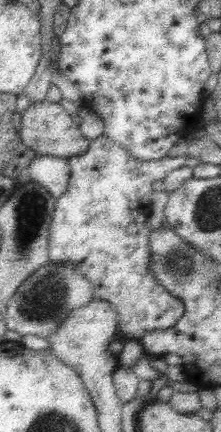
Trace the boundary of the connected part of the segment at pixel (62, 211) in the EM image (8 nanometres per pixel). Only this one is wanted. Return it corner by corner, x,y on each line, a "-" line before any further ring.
99,136
93,139
89,149
81,155
68,158
71,170
69,188
67,192
57,199
54,215
50,224
48,242
49,259
55,263
77,265
81,275
85,275
93,285
95,299
102,298
113,305
117,311
117,326
119,336
140,339
145,332
162,328
171,328
183,316
183,304
179,299
167,293
163,285
155,281
150,272
149,234
147,218
151,214
153,183
163,180
169,172
182,167
198,166
197,158
184,158
184,156
161,160
141,161
127,153
123,146
117,145
113,140

